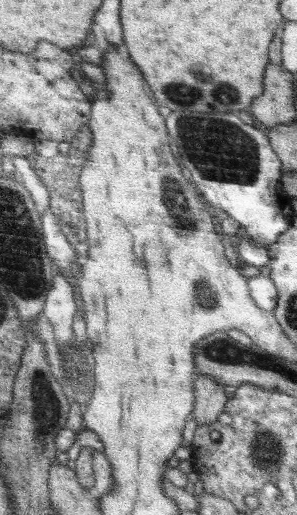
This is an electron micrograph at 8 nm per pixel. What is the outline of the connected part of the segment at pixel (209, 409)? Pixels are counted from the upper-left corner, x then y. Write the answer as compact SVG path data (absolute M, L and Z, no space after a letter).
M201 374L195 380L195 384L198 392L193 420L198 424L198 427L201 427L201 424L208 424L208 422L217 420L217 416L224 412L224 406L229 395L226 395L224 385L215 382L214 378L208 374Z

